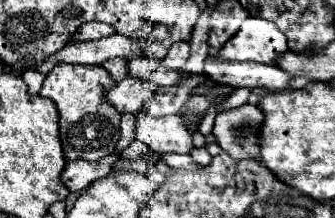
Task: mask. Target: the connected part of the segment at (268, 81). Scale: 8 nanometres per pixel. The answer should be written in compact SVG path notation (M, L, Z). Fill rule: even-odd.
M213 57L205 59L205 75L213 81L231 87L267 87L273 91L289 89L291 75L277 65L255 65L253 61L247 63L227 63L215 61Z

